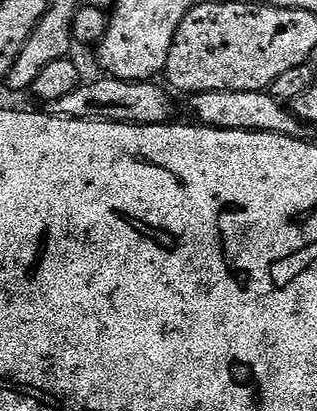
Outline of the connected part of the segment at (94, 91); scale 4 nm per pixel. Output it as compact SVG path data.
M102 77L95 82L84 82L73 93L51 103L49 111L64 119L93 119L97 123L136 123L142 127L171 123L171 114L175 111L172 92L166 86L158 87L157 84L155 81L134 83L128 79Z

